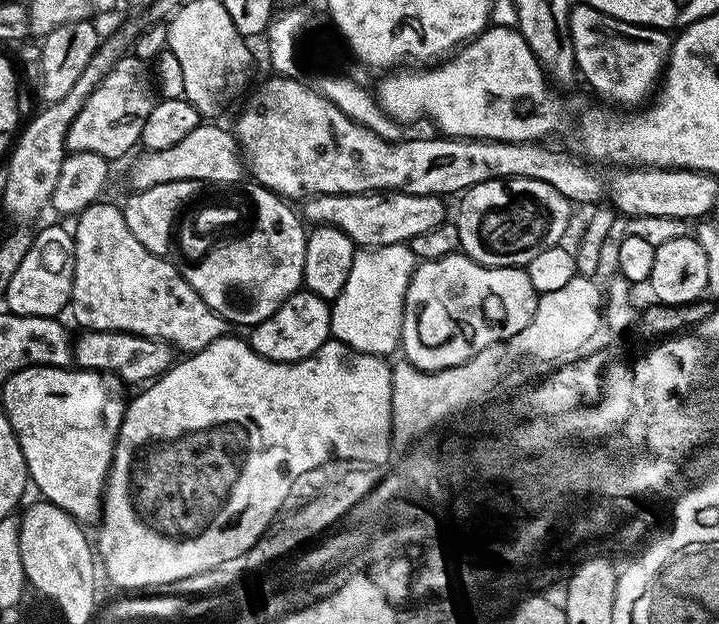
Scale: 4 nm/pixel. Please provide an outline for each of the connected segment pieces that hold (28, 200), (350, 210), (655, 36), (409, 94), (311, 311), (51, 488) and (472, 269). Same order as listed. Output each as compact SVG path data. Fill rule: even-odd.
M116 32L112 37L101 39L94 58L82 70L78 82L74 82L70 94L53 104L44 104L41 112L29 122L25 128L15 137L7 157L8 170L2 192L2 202L8 212L8 216L16 224L32 224L51 205L54 186L58 182L58 174L62 171L62 162L69 151L67 146L67 132L85 106L87 100L98 85L108 74L113 66L125 55L126 47L130 44L130 36L124 32Z
M363 192L362 194L330 194L309 196L302 204L302 216L309 225L329 224L341 228L361 249L405 244L414 234L426 234L434 226L445 223L445 201L438 196L415 196L405 192Z
M586 2L572 4L568 25L570 38L574 42L574 58L579 75L602 99L613 100L616 103L613 105L616 106L624 106L620 104L640 106L653 95L658 81L664 75L664 69L668 63L668 51L672 49L673 37L667 31L648 28L644 24L622 22L610 14L602 14L602 10L594 10L594 6Z
M489 26L459 50L453 51L450 58L429 68L432 68L429 72L392 70L385 75L389 76L374 88L374 95L387 116L397 122L416 120L420 115L429 116L448 138L501 140L515 144L547 141L547 136L560 128L560 100L552 93L553 85L546 79L540 63L516 28Z
M301 290L286 298L270 318L251 329L252 349L262 358L279 364L293 364L302 358L310 358L332 334L332 310L329 301L318 298L318 294Z
M45 364L18 370L2 385L2 411L8 415L10 426L20 443L29 481L34 488L36 484L43 499L63 512L69 512L78 522L92 520L95 516L97 519L101 515L104 485L108 483L108 471L126 407L124 391L125 385L111 372L51 368Z
M463 254L421 260L406 290L399 351L423 372L470 362L491 344L507 342L534 318L538 293L524 268L491 268Z

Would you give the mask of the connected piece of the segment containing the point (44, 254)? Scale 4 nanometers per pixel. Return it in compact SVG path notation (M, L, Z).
M58 225L38 231L32 237L30 250L26 250L26 258L22 258L22 266L14 270L9 288L2 299L7 311L19 316L51 316L59 317L60 311L69 307L72 299L72 283L74 282L74 254L76 242L71 231Z

